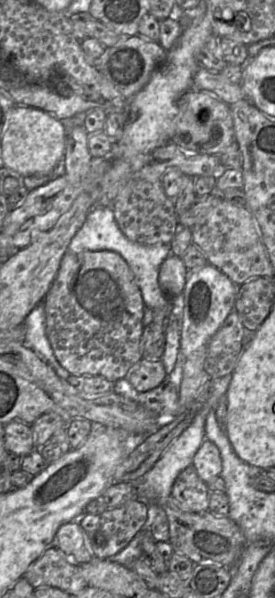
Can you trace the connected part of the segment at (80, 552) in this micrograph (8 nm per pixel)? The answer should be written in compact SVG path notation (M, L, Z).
M78 521L61 525L52 546L73 564L87 563L94 558L90 540Z

